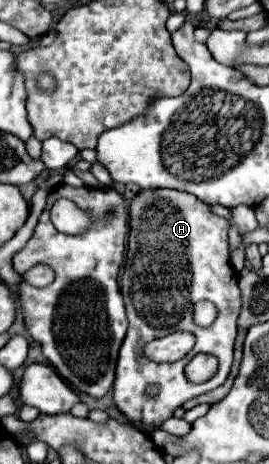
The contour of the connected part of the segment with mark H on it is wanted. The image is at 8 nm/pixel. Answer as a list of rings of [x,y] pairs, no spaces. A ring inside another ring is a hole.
[[[173,189],[141,191],[131,201],[129,219],[131,231],[127,243],[127,261],[121,277],[121,293],[125,299],[129,329],[119,349],[113,401],[129,423],[157,429],[163,421],[171,419],[175,409],[187,399],[207,393],[227,379],[241,295],[235,279],[237,275],[229,263],[229,223],[227,219],[213,215],[203,201]],[[201,299],[213,301],[219,309],[219,317],[211,327],[207,327],[207,331],[189,331],[187,327],[197,327],[191,315],[193,303]],[[175,331],[189,331],[197,339],[195,347],[183,359],[175,363],[153,363],[143,357],[143,345],[147,341]],[[197,353],[215,355],[219,359],[219,371],[213,379],[193,385],[185,379],[183,369]],[[149,385],[155,385],[159,393],[149,397]]]

